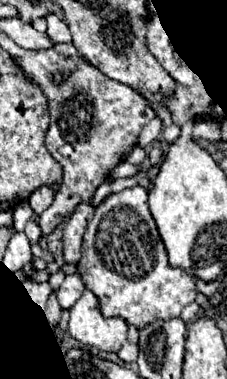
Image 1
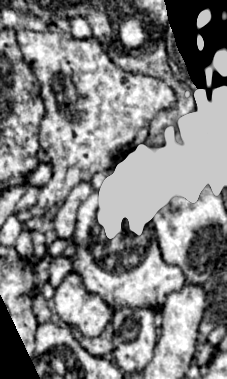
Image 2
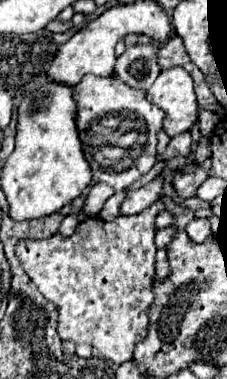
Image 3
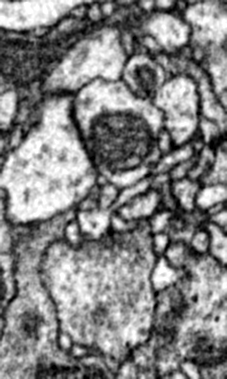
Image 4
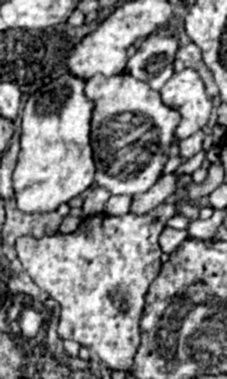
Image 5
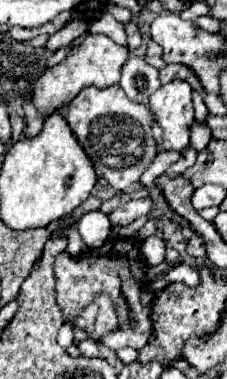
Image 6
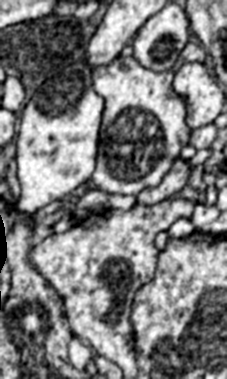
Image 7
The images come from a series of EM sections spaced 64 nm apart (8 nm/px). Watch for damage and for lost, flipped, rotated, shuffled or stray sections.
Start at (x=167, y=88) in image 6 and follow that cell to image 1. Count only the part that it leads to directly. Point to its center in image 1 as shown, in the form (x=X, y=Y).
(x=86, y=325)

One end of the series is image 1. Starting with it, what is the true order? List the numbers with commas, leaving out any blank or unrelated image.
1, 7, 2, 5, 3, 4, 6

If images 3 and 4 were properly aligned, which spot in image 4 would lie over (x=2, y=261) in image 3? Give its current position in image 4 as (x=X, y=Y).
(x=4, y=258)

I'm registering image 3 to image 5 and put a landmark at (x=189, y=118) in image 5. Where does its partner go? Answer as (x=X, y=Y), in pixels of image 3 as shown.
(x=181, y=113)

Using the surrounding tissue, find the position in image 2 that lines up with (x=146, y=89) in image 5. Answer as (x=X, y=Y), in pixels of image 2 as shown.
(x=127, y=294)

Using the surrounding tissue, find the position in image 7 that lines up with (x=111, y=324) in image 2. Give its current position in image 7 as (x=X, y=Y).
(x=173, y=69)

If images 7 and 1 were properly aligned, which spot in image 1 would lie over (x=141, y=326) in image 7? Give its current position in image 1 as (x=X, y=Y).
(x=23, y=91)

